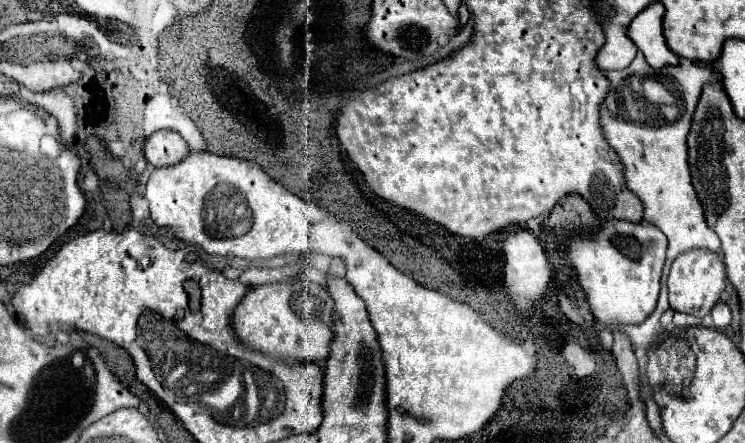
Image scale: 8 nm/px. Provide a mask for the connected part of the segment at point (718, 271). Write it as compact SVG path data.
M702 250L684 252L682 256L678 256L678 260L674 260L670 276L668 276L670 306L676 312L704 318L710 314L714 304L720 300L724 284L726 284L726 272L724 272L724 264L720 262L718 254L702 252Z

